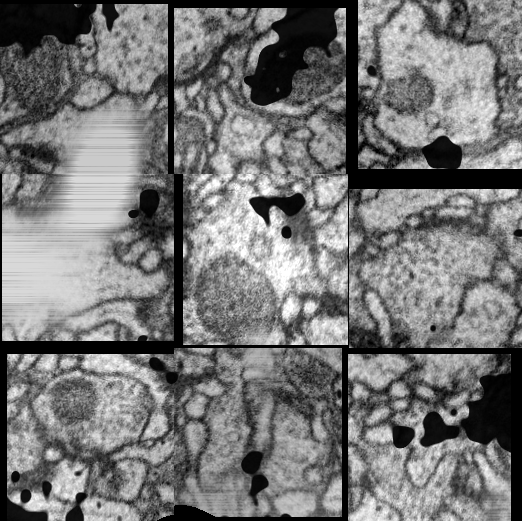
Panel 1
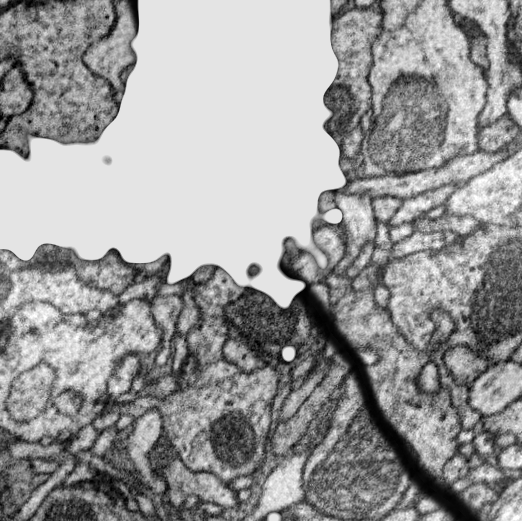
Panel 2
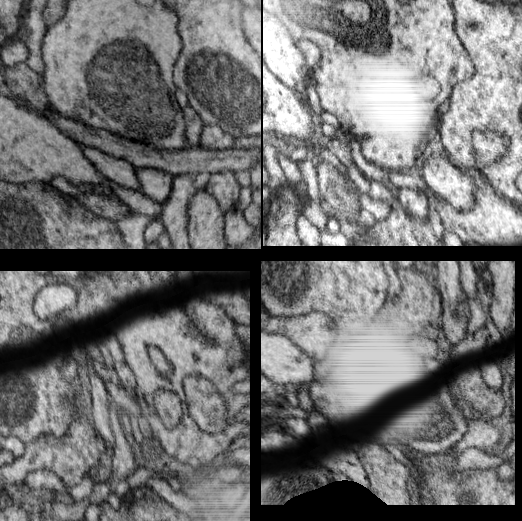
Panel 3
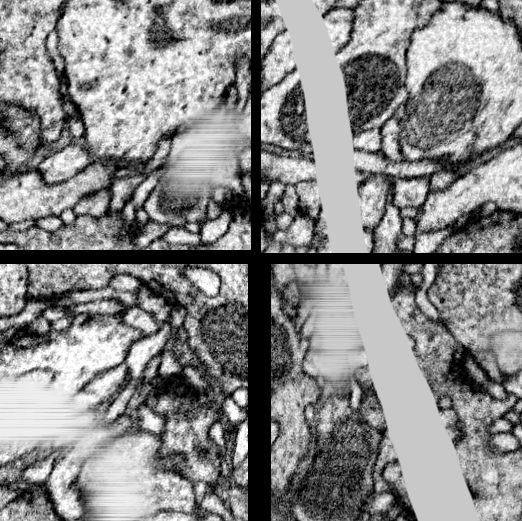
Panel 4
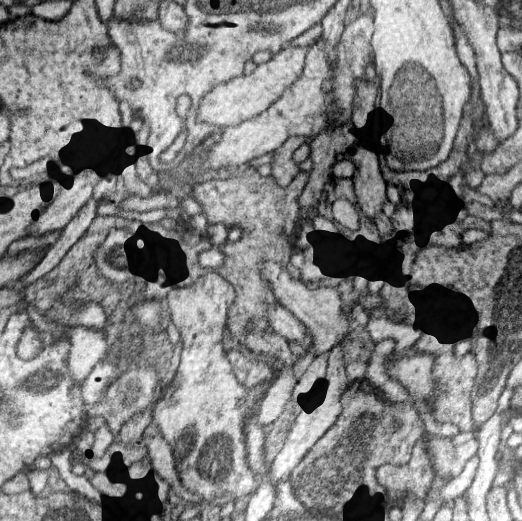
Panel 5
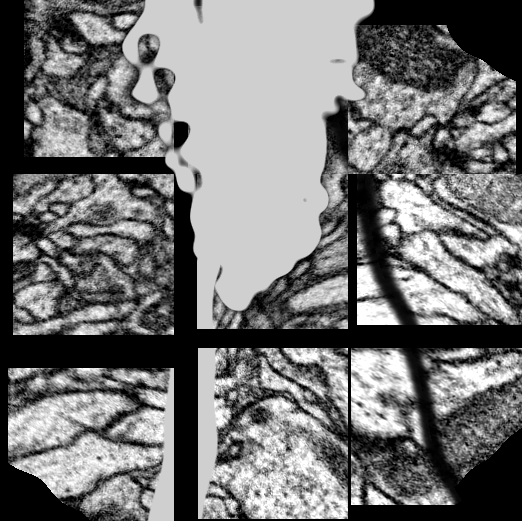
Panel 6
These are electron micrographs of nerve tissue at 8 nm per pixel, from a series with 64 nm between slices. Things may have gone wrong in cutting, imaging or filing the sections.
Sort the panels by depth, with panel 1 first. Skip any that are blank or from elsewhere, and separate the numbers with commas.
1, 4, 3, 2, 5, 6

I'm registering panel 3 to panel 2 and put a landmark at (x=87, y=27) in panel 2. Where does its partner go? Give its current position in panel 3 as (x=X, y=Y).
(x=474, y=38)

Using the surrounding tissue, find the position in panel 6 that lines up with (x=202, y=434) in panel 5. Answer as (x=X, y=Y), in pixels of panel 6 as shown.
(x=147, y=121)

